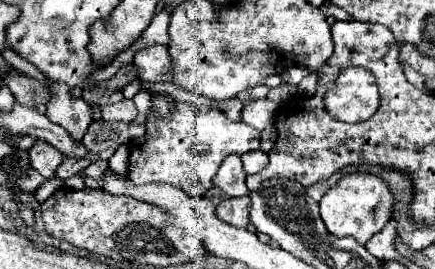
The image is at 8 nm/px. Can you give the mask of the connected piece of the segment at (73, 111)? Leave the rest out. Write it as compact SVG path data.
M49 83L51 87L51 101L47 109L47 117L53 119L53 123L61 123L73 139L81 139L89 127L91 119L91 107L83 99L71 99L69 87L61 87L59 83Z

